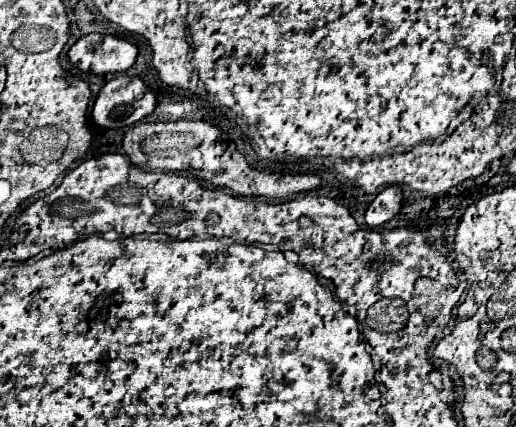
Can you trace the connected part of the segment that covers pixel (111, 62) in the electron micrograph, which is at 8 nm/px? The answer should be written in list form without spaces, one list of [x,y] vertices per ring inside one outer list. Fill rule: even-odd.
[[[108,34],[80,36],[68,52],[70,64],[84,72],[114,74],[128,70],[138,56],[138,48],[128,40]]]

